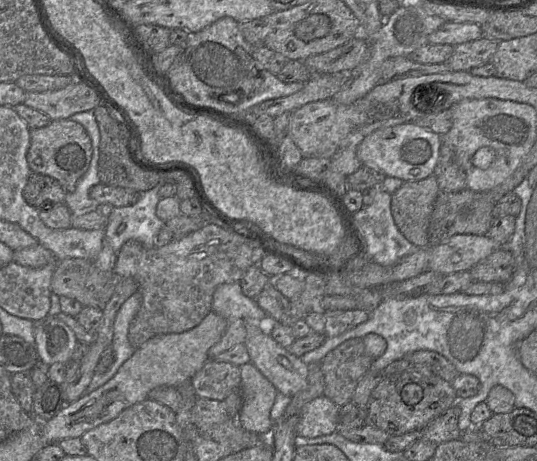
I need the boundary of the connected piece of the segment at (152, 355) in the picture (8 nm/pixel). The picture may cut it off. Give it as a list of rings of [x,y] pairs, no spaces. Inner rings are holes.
[[[210,311],[199,325],[188,331],[150,338],[136,349],[108,382],[69,403],[49,421],[42,423],[43,440],[49,444],[67,438],[80,438],[85,432],[116,418],[124,409],[149,398],[150,391],[156,387],[178,387],[191,380],[208,360],[209,349],[220,341],[226,327],[226,319]]]

